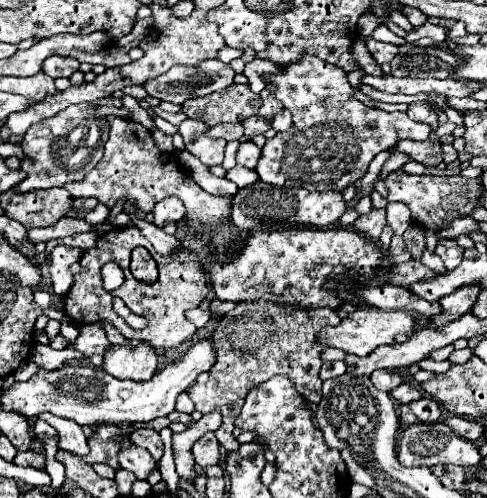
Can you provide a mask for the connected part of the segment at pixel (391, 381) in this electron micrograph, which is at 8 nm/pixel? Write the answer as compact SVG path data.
M376 369L370 375L370 379L372 379L374 387L384 393L390 393L394 387L398 387L402 383L402 377L396 371L386 371L386 369Z

